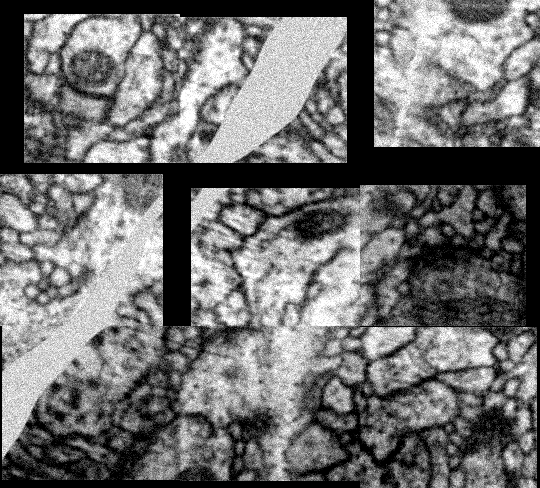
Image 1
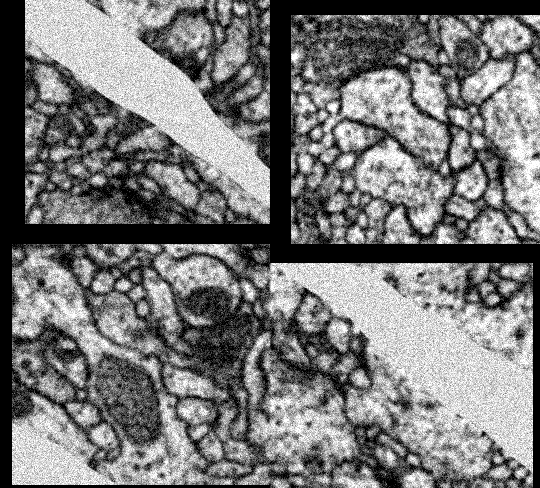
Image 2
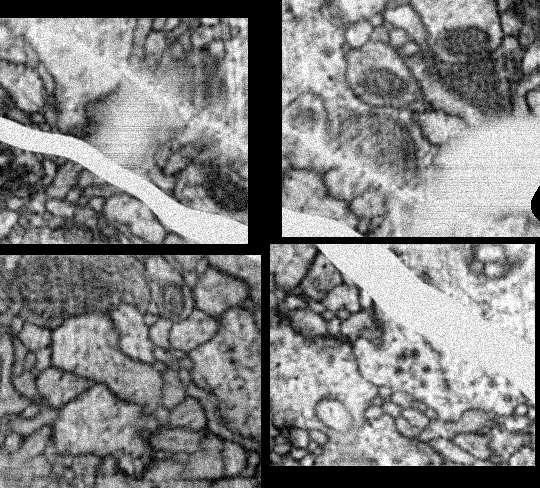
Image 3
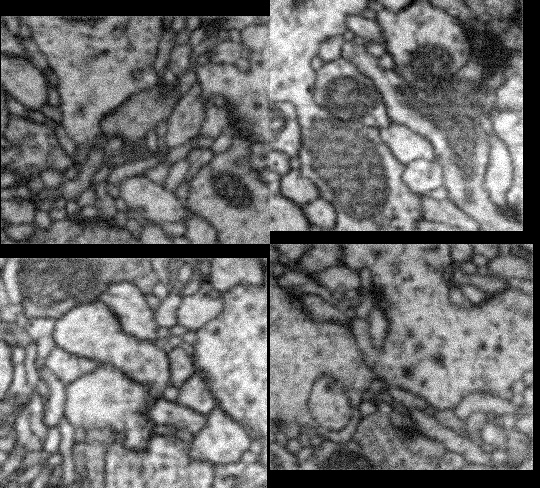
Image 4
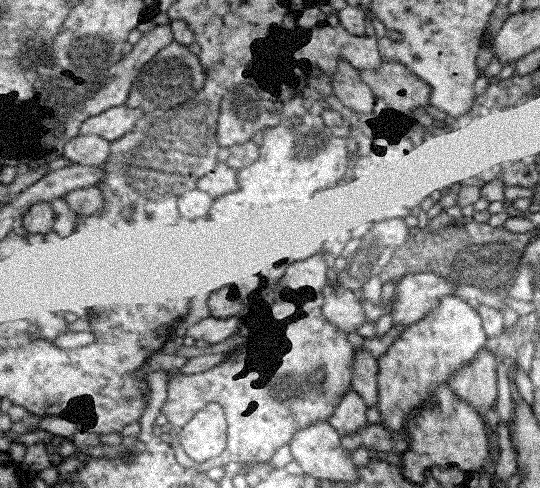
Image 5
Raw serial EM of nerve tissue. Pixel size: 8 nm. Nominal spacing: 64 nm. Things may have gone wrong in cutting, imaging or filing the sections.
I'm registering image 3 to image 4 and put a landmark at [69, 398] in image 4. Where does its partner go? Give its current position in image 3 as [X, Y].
[56, 427]

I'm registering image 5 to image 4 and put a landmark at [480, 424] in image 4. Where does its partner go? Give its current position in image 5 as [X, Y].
[53, 448]

